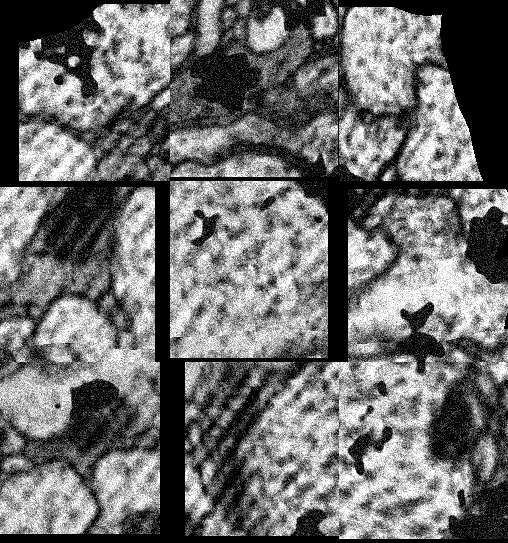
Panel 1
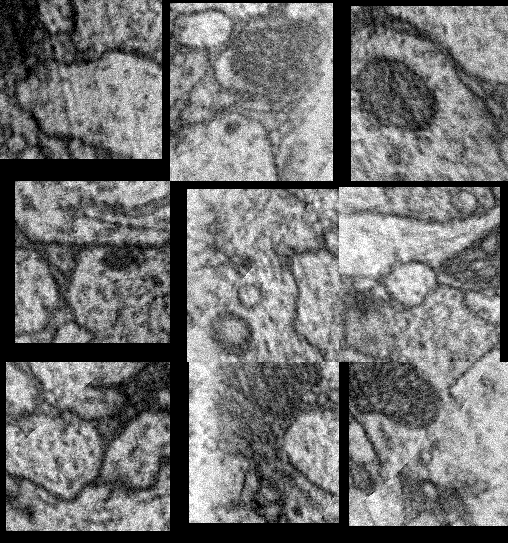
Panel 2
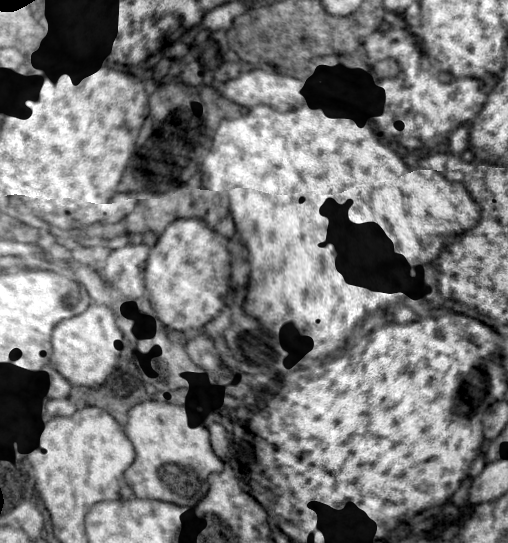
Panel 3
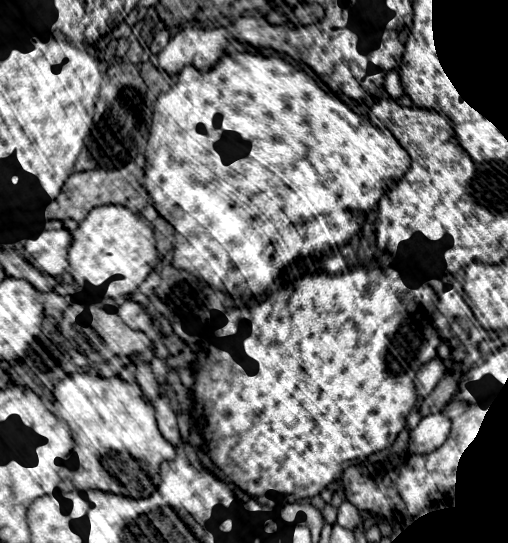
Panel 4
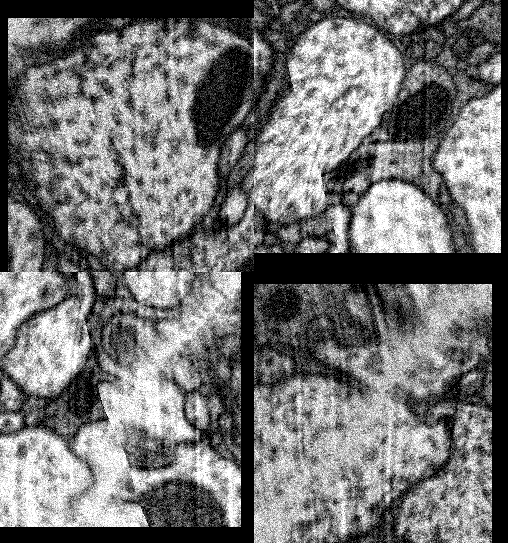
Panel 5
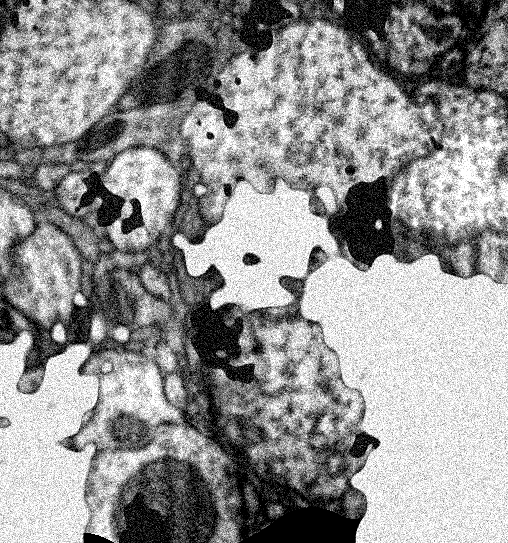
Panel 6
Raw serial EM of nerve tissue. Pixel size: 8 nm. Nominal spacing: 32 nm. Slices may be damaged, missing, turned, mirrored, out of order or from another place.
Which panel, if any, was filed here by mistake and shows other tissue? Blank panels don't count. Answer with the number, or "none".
2

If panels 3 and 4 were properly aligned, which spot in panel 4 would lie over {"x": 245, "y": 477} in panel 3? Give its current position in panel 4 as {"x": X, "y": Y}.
{"x": 203, "y": 457}

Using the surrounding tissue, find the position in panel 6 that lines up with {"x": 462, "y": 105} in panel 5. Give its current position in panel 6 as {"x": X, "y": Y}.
{"x": 223, "y": 63}

